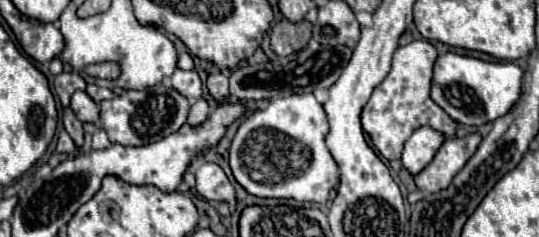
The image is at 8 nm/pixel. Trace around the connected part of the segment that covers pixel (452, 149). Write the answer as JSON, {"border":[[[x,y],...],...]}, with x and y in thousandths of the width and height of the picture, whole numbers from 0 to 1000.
{"border":[[[865,570],[857,586],[827,586],[813,646],[805,654],[801,688],[768,747],[776,797],[790,797],[798,814],[827,797],[846,730],[868,688],[868,671],[883,646],[894,578],[891,570]]]}

